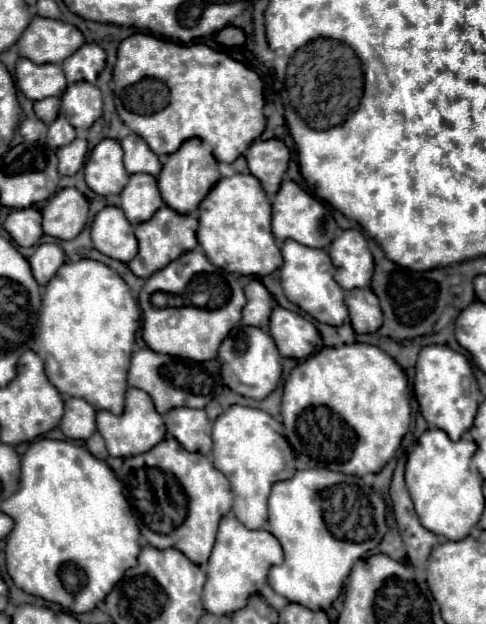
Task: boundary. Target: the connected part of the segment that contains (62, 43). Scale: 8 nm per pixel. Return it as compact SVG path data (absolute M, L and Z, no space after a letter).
M34 17L16 45L22 57L38 65L62 63L84 45L84 35L70 23Z

